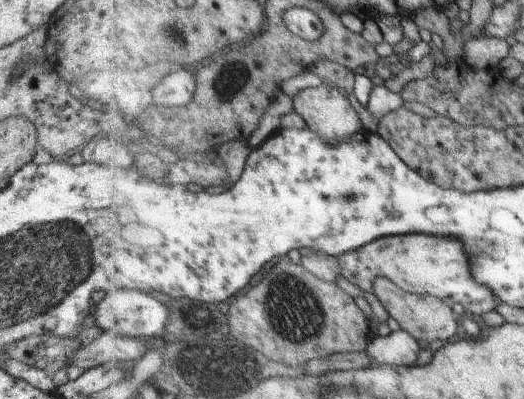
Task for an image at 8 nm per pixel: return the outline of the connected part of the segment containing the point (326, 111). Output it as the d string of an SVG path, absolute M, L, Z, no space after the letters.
M324 83L319 87L305 89L294 96L294 102L295 111L305 120L308 128L321 132L329 144L351 142L364 131L357 108L337 86Z

